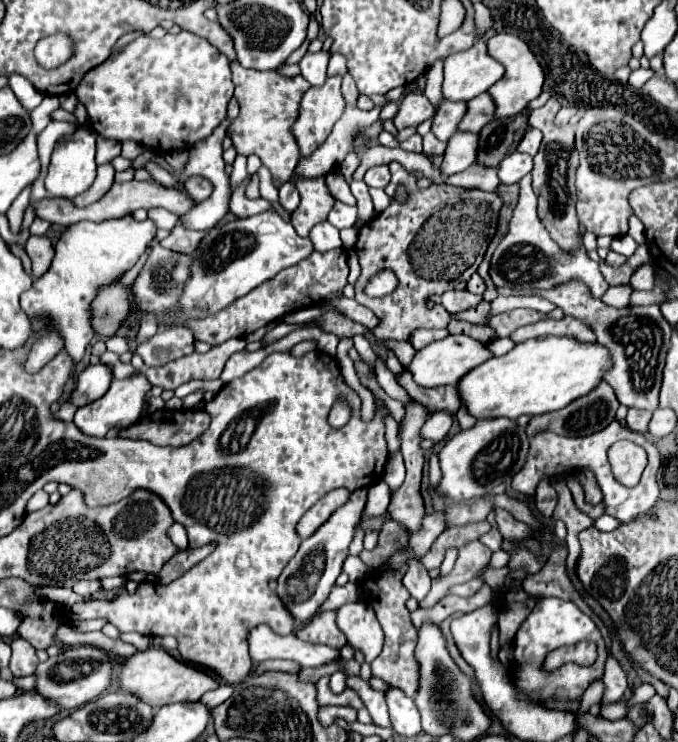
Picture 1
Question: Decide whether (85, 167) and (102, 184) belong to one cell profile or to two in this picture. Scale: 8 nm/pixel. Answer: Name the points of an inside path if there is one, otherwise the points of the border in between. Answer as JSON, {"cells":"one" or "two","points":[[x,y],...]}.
{"cells":"two","points":[[72,201],[75,197],[78,197],[78,194],[82,194],[82,192],[90,189],[97,176],[97,166]]}

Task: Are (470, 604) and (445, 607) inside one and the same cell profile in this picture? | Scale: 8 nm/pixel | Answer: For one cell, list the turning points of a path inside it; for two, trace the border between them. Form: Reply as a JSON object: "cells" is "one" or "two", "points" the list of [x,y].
{"cells":"one","points":[[459,606]]}

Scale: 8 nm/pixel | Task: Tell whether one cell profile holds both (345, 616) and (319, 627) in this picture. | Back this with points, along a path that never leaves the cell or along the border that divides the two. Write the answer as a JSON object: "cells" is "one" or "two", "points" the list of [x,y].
{"cells":"two","points":[[335,611],[336,624],[338,625],[338,628],[344,633],[344,636],[347,640],[347,645]]}

